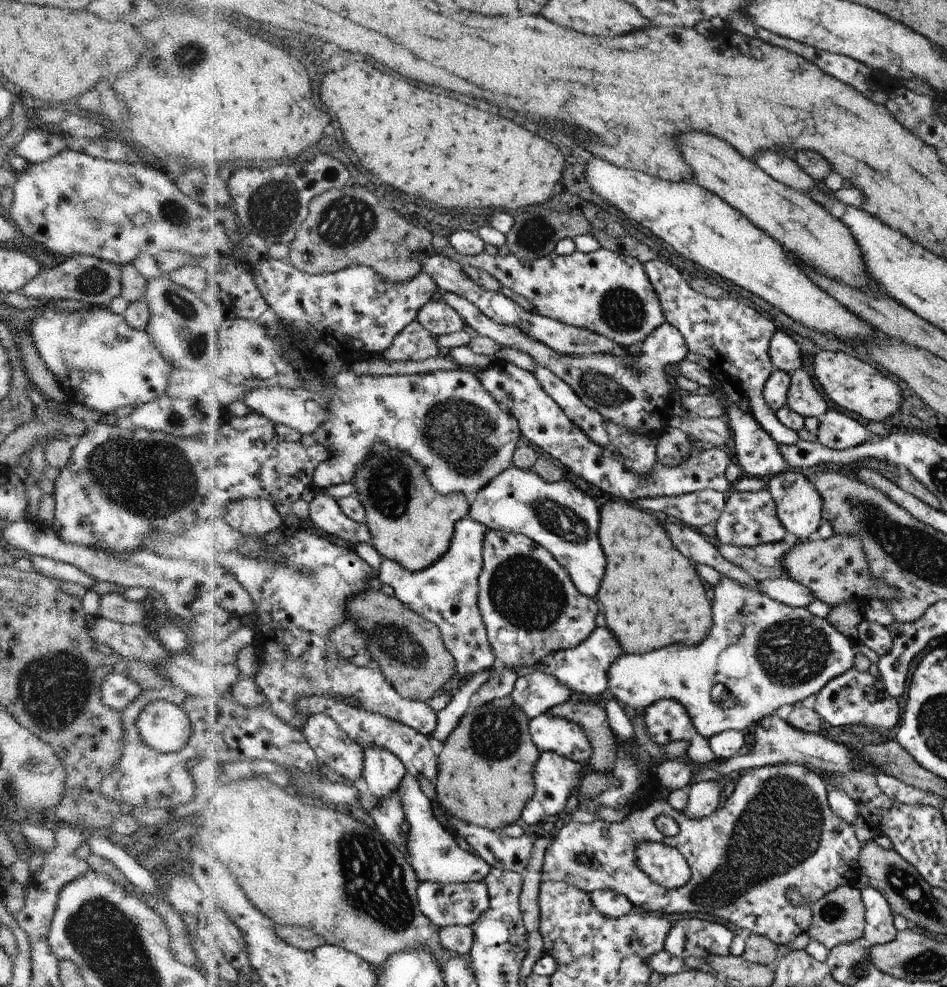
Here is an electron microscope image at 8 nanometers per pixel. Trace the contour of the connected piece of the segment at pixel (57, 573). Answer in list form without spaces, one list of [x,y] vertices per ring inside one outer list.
[[[35,556],[30,559],[33,565],[33,571],[41,573],[43,576],[48,576],[54,579],[59,579],[62,582],[76,582],[86,589],[96,582],[88,574],[85,574],[76,566],[69,563],[59,562],[49,557]]]

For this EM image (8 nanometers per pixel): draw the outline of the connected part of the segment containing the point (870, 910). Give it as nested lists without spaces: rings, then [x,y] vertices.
[[[868,885],[862,892],[862,900],[866,904],[866,928],[863,937],[872,947],[890,943],[898,934],[893,924],[893,913],[886,898],[872,886]]]

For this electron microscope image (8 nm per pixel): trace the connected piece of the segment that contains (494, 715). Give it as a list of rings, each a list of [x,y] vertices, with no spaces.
[[[510,696],[467,712],[456,731],[444,742],[444,750],[439,756],[439,779],[436,782],[439,806],[465,824],[491,831],[500,831],[509,824],[520,822],[524,808],[535,794],[533,776],[539,760],[538,748],[529,730],[530,720]]]

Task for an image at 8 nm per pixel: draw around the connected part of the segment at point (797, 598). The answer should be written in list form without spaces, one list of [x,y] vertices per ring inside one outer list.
[[[786,574],[778,579],[758,581],[755,588],[766,597],[792,607],[807,608],[815,600],[810,589],[791,580]]]

